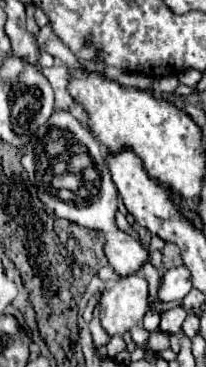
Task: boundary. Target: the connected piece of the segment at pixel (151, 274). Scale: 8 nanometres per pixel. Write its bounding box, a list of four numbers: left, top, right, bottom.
[140,257,158,303]

